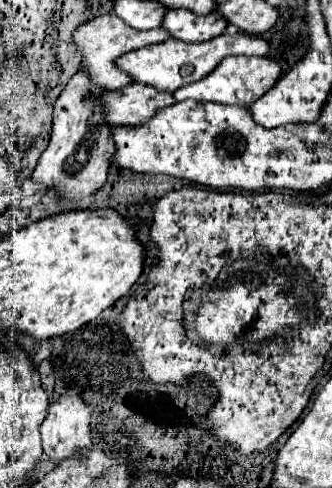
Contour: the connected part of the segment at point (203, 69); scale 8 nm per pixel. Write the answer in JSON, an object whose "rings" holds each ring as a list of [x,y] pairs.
{"rings":[[[235,31],[235,33],[219,35],[205,43],[183,43],[183,41],[167,39],[157,45],[129,51],[129,53],[121,55],[115,63],[121,71],[129,73],[133,81],[155,87],[159,91],[173,93],[175,89],[195,83],[195,81],[203,79],[205,75],[209,75],[221,63],[221,59],[225,59],[229,55],[265,55],[265,53],[267,53],[267,43],[261,37],[251,37],[251,35]]]}

